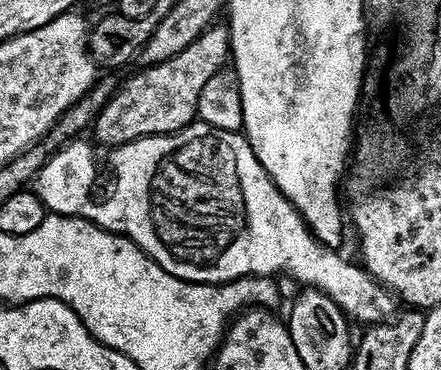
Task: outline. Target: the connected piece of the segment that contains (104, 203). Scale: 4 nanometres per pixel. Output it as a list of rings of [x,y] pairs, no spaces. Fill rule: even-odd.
[[[193,122],[185,126],[182,130],[168,132],[165,136],[140,136],[137,140],[132,140],[128,144],[115,145],[109,151],[112,153],[108,156],[109,168],[105,176],[100,173],[100,156],[96,153],[97,145],[95,143],[92,144],[87,144],[84,138],[73,138],[69,140],[67,144],[57,147],[49,155],[47,162],[40,168],[39,172],[36,173],[34,177],[34,191],[49,213],[58,216],[77,216],[83,220],[94,222],[100,228],[116,232],[120,236],[129,236],[151,260],[158,262],[158,266],[162,266],[162,270],[166,270],[183,280],[198,282],[199,284],[225,284],[243,276],[275,277],[277,275],[276,272],[285,272],[286,275],[293,276],[297,280],[297,285],[317,288],[319,292],[325,292],[353,321],[361,320],[361,325],[371,326],[385,320],[393,319],[394,313],[397,311],[397,297],[389,289],[385,288],[384,285],[378,283],[369,272],[365,272],[359,263],[351,264],[350,261],[343,260],[339,256],[341,254],[339,251],[321,244],[312,235],[312,231],[308,229],[307,224],[304,223],[304,219],[300,217],[300,211],[281,194],[278,186],[270,178],[270,174],[266,174],[262,162],[258,162],[258,158],[250,146],[248,137],[244,135],[243,131],[231,132],[230,130],[218,130],[214,126],[203,122]]]

